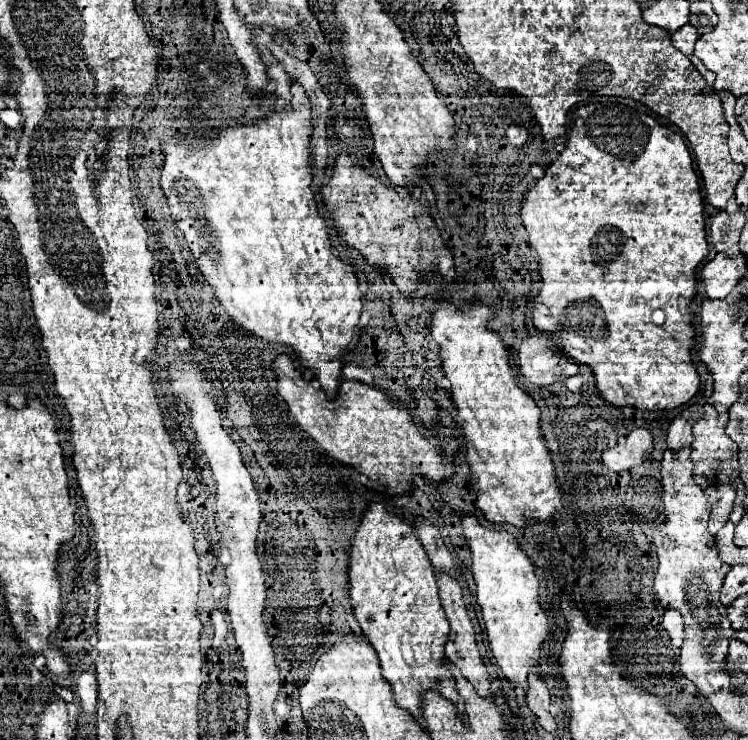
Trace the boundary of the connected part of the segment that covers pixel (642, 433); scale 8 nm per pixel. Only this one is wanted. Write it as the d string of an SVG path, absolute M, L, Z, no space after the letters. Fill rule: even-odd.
M635 428L615 448L603 452L603 464L611 470L631 470L641 466L653 452L653 438L647 428Z

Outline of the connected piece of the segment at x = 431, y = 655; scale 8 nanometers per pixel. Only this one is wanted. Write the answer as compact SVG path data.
M371 504L365 510L365 520L361 520L361 526L355 534L353 548L351 548L351 562L349 562L349 596L351 596L351 606L353 614L363 628L363 636L371 646L375 648L381 664L381 674L383 678L391 684L395 702L399 708L411 712L415 720L421 720L421 702L423 694L429 690L437 690L441 696L451 700L457 706L457 716L461 718L463 724L467 724L467 714L461 704L461 696L455 688L455 684L443 684L449 682L453 676L449 668L445 668L445 644L449 640L449 622L445 618L439 592L437 592L437 580L433 566L417 540L413 528L405 524L401 518L387 514L383 506Z

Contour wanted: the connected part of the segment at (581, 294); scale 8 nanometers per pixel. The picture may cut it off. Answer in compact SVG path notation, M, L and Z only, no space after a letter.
M595 102L581 106L573 112L573 122L569 130L569 142L563 154L545 170L545 176L537 180L535 188L529 190L521 208L523 226L529 234L529 244L537 250L539 272L541 272L541 294L537 296L533 320L535 326L543 332L555 334L563 342L563 350L579 364L587 364L593 368L597 378L597 388L603 398L617 406L633 406L639 410L673 410L677 406L687 404L701 386L699 374L691 362L691 348L695 340L693 330L693 314L689 312L689 304L695 294L695 270L699 262L703 262L709 254L709 246L705 240L705 220L703 220L703 196L699 188L697 174L693 170L691 154L685 146L685 140L675 130L659 124L655 118L647 114L639 114L637 110L627 108L617 102Z

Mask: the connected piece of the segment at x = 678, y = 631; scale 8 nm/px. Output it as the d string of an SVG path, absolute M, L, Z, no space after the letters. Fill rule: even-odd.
M667 610L665 616L663 616L663 628L667 630L667 634L669 634L673 646L679 648L679 646L683 644L683 638L685 638L685 634L683 634L683 618L681 618L681 614L675 612L675 610Z

